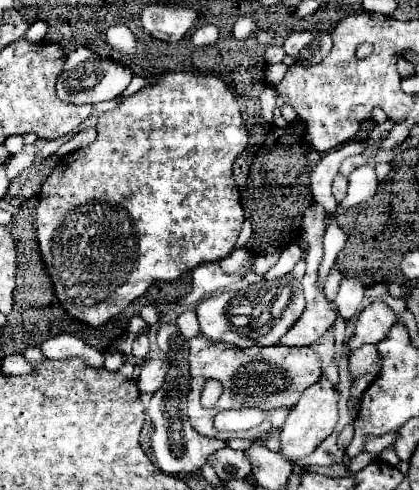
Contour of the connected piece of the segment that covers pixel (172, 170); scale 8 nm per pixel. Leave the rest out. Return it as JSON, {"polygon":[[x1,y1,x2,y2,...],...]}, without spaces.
{"polygon":[[191,71,163,73,159,77,159,81,143,87,133,97,125,97,117,105,117,109,103,113,97,119,97,139,91,145,87,145,85,149,77,149,77,151,65,155,57,163,53,173,45,179,41,193,39,193,37,213,35,213,35,229,37,229,37,241,39,241,41,255,43,255,43,263,47,267,51,281,53,281,59,305,67,311,67,315,77,319,83,325,89,325,89,327,105,325,111,317,119,315,129,303,133,303,137,297,141,297,149,289,149,285,153,285,157,281,175,281,183,271,191,271,201,263,221,261,223,257,227,257,233,251,233,247,239,239,239,231,243,227,241,195,233,181,231,167,233,167,233,161,247,147,247,139,249,139,247,127,243,123,237,99,229,91,227,83,219,77,191,73]]}

